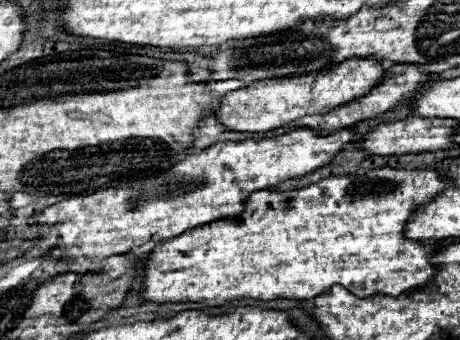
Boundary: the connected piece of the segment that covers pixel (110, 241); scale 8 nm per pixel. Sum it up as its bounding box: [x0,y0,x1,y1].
[27,128,353,274]

